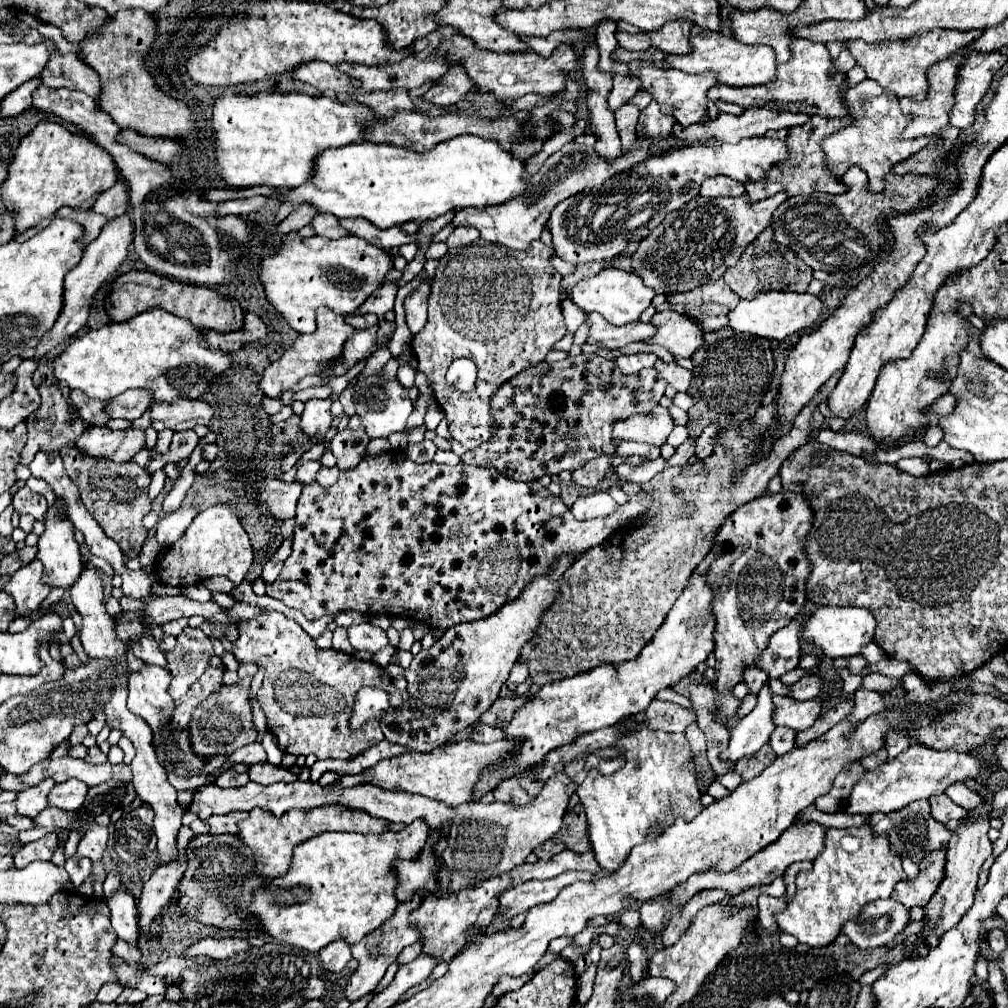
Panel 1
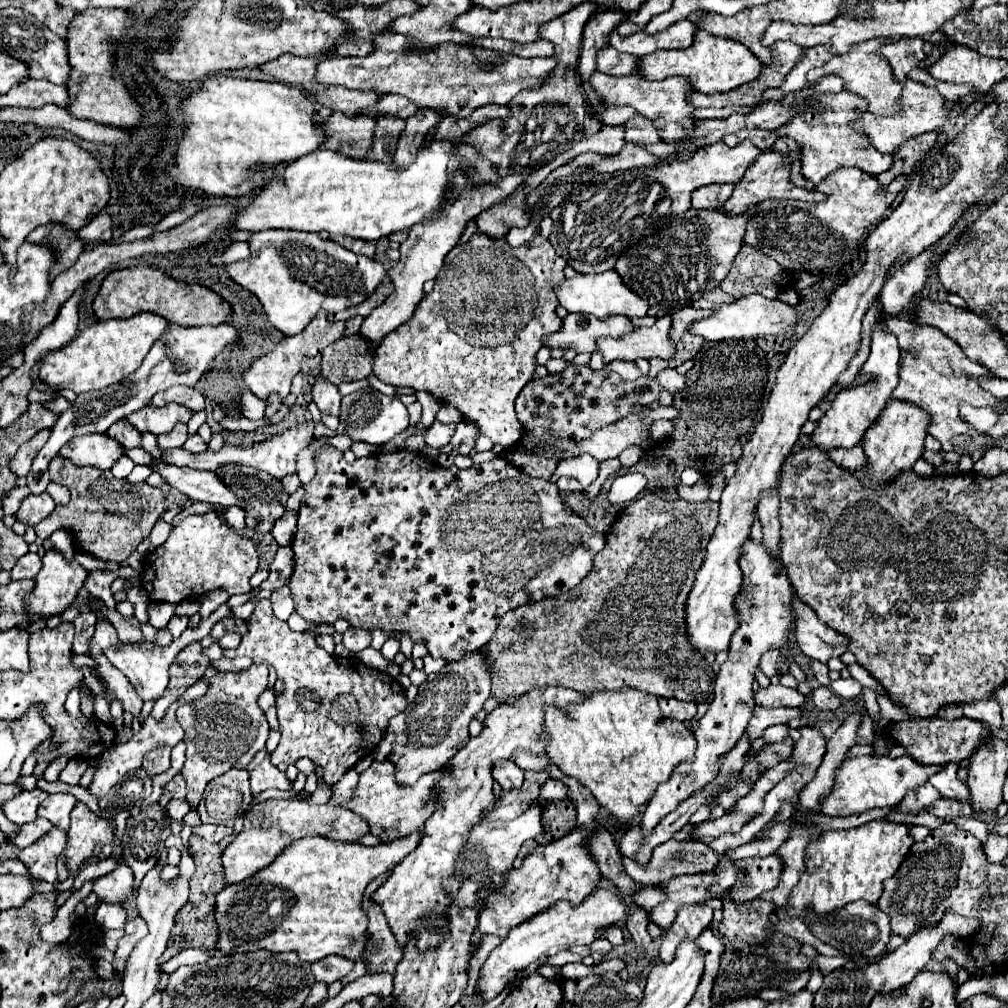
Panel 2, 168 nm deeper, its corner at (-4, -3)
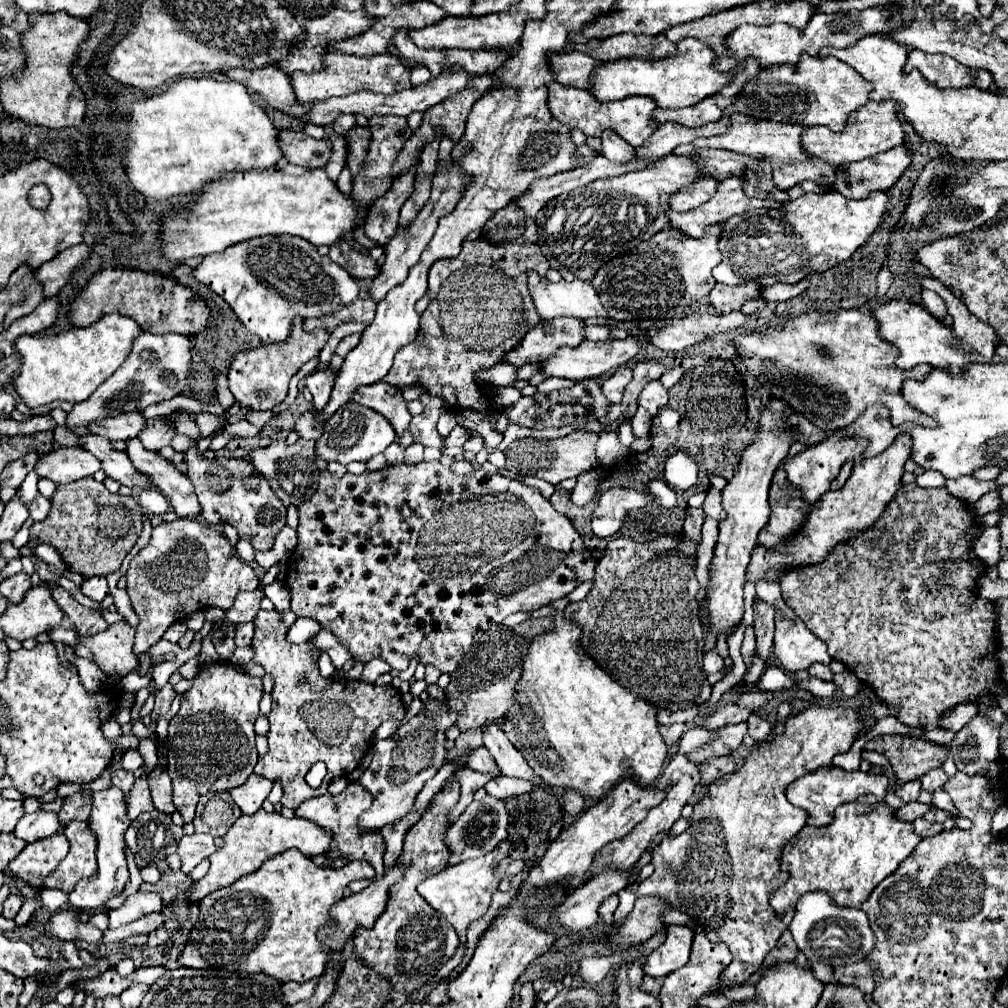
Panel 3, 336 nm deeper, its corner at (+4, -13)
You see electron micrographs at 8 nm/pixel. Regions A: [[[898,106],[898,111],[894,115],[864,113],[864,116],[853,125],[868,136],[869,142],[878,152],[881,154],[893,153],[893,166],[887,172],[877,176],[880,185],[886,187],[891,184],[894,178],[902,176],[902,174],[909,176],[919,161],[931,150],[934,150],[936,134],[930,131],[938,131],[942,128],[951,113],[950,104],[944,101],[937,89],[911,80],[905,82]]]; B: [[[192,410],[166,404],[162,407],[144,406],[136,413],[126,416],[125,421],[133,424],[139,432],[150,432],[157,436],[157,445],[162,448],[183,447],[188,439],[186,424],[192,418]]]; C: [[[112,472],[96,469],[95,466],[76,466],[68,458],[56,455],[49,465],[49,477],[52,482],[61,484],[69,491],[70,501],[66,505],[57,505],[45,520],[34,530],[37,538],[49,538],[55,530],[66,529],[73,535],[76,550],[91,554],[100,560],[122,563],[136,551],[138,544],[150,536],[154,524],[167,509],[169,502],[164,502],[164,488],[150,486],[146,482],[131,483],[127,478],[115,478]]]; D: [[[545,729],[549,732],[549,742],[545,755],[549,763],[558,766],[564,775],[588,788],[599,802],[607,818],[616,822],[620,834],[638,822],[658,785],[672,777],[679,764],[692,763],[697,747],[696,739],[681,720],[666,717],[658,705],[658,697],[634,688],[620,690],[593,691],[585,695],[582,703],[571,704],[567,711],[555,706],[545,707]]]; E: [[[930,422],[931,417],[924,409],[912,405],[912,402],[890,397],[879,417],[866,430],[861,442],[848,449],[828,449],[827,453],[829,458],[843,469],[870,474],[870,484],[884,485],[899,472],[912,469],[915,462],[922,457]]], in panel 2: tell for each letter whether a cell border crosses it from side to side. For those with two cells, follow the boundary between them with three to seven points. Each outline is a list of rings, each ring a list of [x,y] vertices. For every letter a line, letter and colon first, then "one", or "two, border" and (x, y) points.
A: two, border (929, 132), (927, 131), (907, 139), (893, 153)
B: two, border (185, 425), (179, 422), (170, 431), (157, 436)
C: one
D: one
E: two, border (861, 440), (861, 445), (867, 459), (862, 471)

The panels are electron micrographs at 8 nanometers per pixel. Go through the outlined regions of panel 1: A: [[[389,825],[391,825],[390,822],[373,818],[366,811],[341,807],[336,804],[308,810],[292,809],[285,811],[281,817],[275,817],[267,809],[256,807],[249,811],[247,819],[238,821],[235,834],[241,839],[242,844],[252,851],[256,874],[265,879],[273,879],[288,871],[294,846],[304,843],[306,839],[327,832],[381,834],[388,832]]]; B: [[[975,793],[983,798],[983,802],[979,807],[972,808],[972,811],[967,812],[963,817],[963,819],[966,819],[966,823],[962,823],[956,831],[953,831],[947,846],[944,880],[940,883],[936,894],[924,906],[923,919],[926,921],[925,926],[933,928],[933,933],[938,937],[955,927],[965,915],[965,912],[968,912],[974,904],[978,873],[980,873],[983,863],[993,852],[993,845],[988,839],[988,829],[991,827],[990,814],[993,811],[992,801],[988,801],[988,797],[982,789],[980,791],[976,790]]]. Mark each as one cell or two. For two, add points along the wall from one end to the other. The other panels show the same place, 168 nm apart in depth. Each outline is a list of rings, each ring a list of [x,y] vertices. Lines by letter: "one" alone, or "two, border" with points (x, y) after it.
A: one
B: one

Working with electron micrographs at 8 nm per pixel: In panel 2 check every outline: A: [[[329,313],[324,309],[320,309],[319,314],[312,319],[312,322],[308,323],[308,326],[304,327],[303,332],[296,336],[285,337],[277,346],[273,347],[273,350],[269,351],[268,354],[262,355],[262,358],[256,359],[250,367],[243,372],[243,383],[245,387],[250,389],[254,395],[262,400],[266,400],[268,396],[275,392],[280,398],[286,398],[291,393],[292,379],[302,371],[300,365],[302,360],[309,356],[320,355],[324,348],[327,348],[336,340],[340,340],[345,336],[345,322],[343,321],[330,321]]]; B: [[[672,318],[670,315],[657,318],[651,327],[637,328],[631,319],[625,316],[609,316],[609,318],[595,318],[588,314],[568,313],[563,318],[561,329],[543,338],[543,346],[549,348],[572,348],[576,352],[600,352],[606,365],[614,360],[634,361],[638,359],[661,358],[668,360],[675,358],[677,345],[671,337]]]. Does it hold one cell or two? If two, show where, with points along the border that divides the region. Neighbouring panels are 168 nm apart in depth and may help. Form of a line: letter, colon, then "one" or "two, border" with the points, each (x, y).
A: one
B: two, border (637, 328), (622, 337), (600, 337), (596, 341), (597, 350)

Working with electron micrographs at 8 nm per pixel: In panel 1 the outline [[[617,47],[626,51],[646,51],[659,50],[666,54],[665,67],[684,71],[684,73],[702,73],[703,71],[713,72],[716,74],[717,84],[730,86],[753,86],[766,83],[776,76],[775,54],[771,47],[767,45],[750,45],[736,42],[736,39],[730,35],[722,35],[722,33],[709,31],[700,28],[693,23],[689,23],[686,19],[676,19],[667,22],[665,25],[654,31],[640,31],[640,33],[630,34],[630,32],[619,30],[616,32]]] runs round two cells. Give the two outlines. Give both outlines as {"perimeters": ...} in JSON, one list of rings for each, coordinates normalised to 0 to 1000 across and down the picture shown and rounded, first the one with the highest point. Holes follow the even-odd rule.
{"perimeters":[[[[671,19],[662,22],[660,25],[649,31],[635,31],[635,33],[625,34],[625,32],[614,30],[611,32],[612,47],[621,51],[641,51],[654,50],[660,54],[680,55],[687,49],[685,41],[685,30],[688,23],[684,23],[681,19]]],[[[690,25],[686,27],[684,37],[687,49],[680,55],[661,54],[660,66],[688,73],[707,71],[711,83],[734,86],[754,84],[770,75],[769,54],[761,45],[733,43],[724,35],[716,35]]]]}

